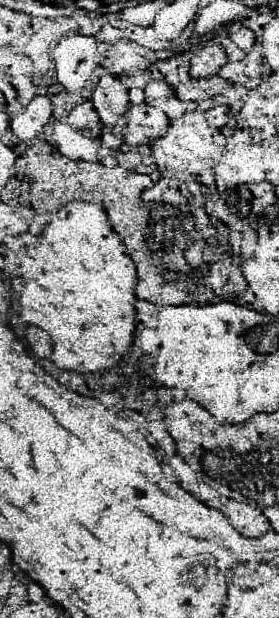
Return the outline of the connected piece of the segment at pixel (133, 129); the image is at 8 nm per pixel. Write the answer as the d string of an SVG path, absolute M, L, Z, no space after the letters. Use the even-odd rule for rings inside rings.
M145 102L139 104L129 104L127 114L125 114L125 144L135 146L143 144L145 140L157 136L163 128L167 126L165 114L161 110L151 108Z

